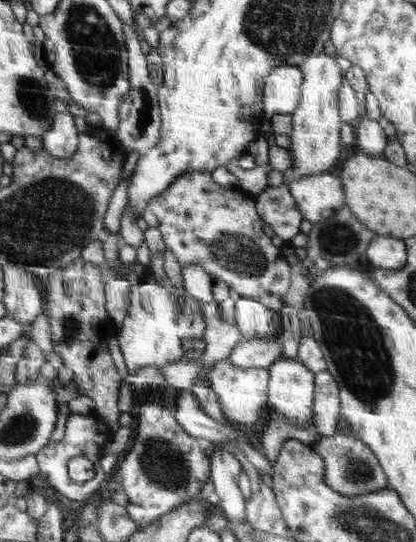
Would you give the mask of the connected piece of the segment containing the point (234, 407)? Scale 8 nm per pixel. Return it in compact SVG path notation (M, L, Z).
M228 359L215 362L208 373L210 388L216 392L219 403L222 405L223 415L235 424L255 425L257 419L268 408L269 370L264 367L242 368L234 366Z

